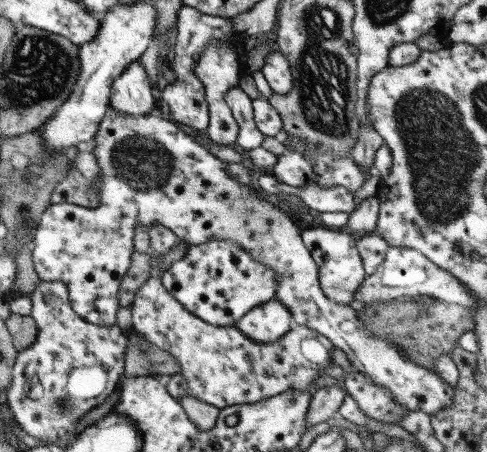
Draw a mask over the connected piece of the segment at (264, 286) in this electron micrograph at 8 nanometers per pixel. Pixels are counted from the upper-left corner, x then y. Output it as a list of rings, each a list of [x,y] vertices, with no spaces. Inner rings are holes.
[[[226,239],[188,245],[186,254],[174,261],[158,279],[180,306],[215,327],[234,326],[249,309],[269,301],[276,293],[274,272],[254,262],[239,245]]]

